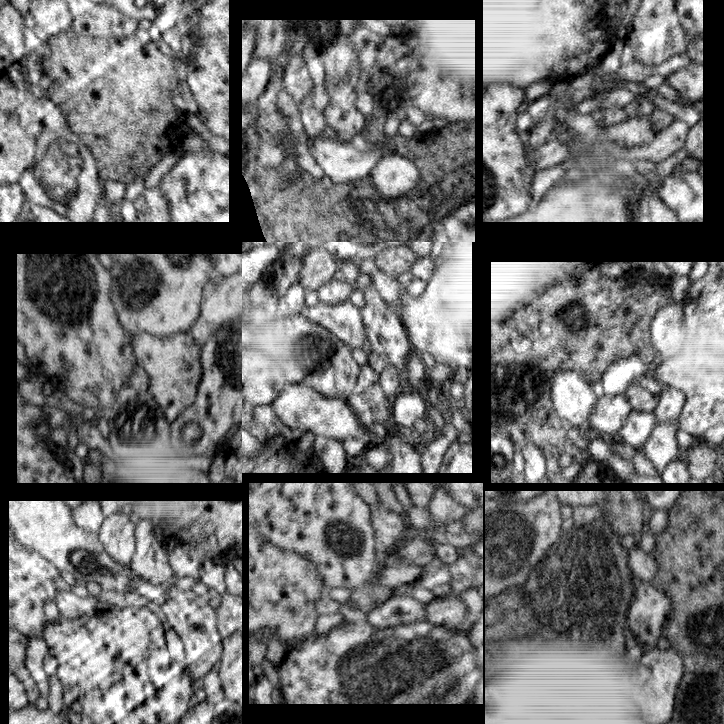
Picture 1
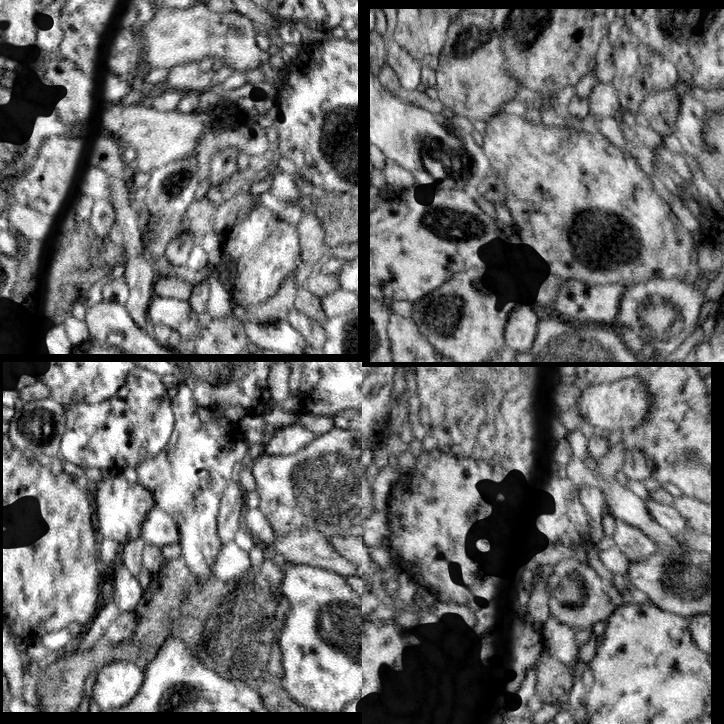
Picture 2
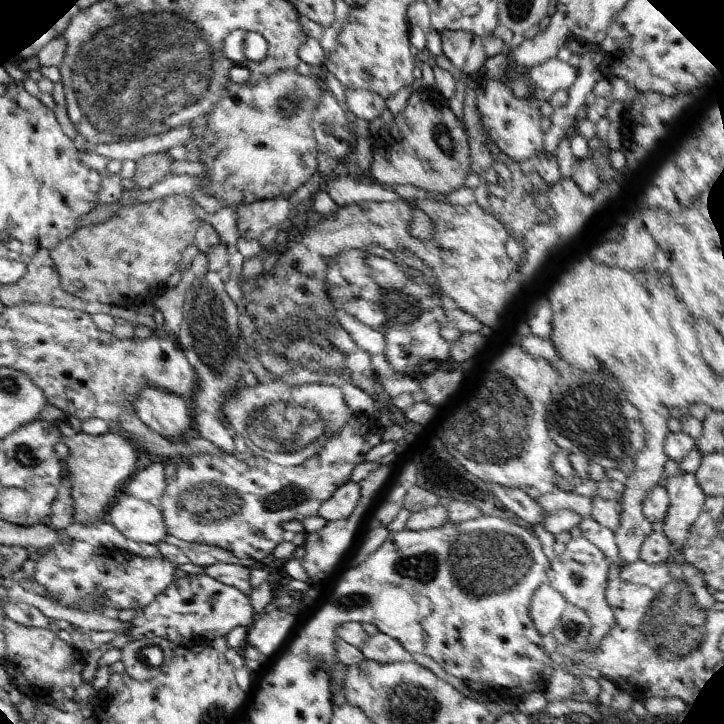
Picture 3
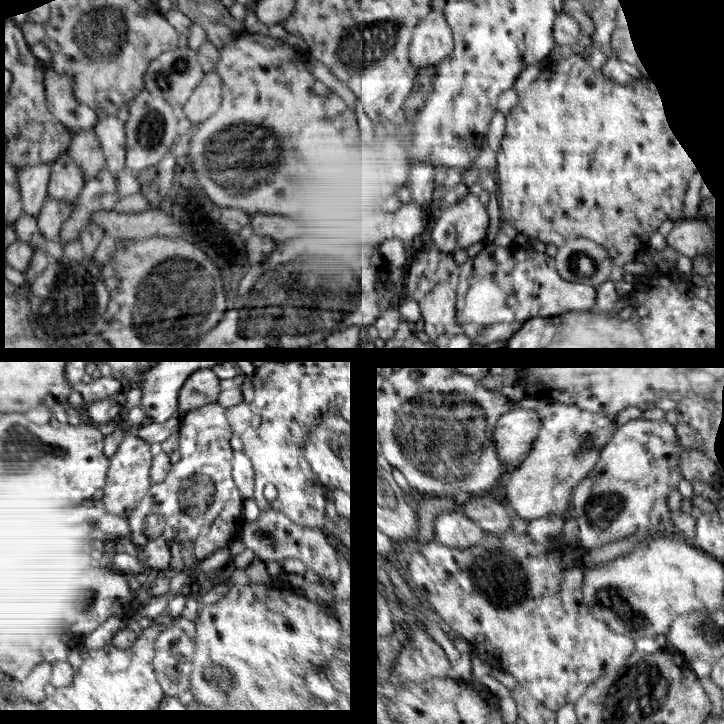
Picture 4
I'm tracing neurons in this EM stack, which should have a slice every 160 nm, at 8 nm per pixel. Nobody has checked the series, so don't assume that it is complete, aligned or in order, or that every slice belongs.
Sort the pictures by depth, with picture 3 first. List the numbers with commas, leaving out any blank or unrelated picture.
3, 4, 2, 1

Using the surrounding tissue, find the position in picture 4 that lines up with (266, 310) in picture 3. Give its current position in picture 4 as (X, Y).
(289, 521)

